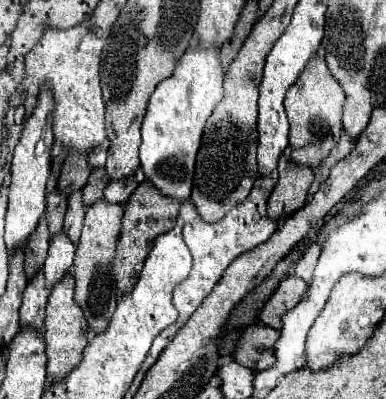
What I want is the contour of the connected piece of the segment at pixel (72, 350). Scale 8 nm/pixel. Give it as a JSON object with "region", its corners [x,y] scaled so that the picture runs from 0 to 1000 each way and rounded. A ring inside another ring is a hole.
{"region":[[[174,687],[127,737],[122,757],[122,792],[117,792],[117,857],[122,857],[122,942],[132,957],[163,952],[189,922],[199,922],[215,877],[225,867],[225,802],[210,782],[210,772],[189,752],[189,717],[194,702],[184,687]]]}

